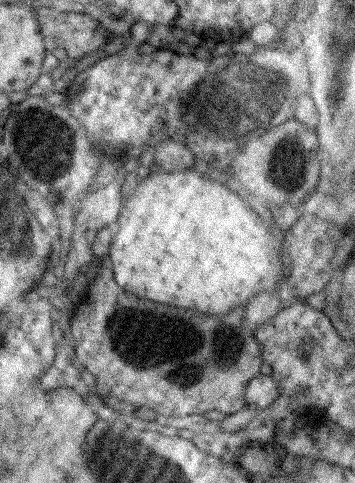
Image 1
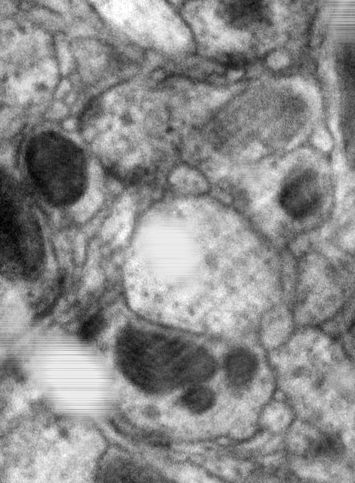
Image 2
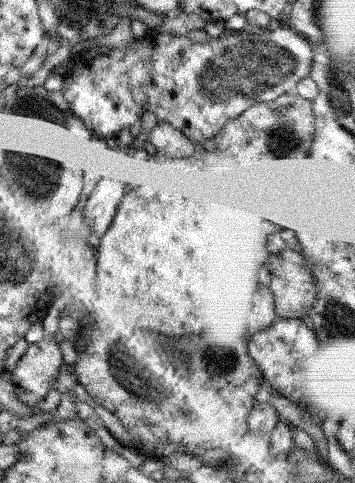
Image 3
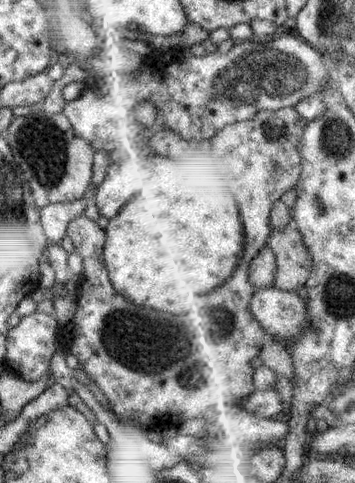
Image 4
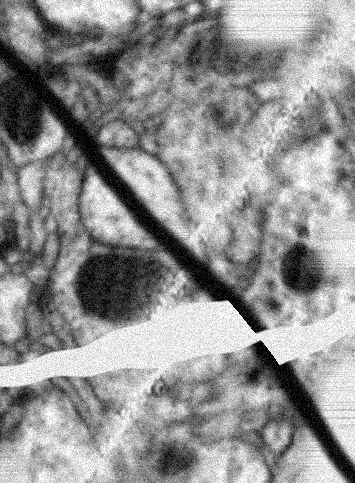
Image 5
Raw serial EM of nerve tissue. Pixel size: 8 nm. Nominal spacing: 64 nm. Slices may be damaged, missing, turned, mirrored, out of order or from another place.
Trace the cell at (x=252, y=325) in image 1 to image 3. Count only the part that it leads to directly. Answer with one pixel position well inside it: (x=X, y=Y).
(x=259, y=312)

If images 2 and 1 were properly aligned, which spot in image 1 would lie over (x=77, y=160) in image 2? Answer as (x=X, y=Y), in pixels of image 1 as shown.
(x=63, y=135)

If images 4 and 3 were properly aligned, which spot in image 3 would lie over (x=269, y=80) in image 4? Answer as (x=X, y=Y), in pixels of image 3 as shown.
(x=267, y=69)

